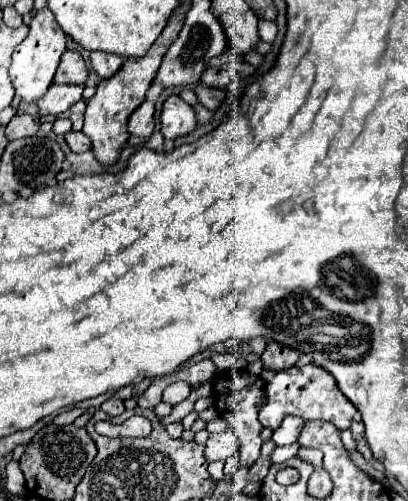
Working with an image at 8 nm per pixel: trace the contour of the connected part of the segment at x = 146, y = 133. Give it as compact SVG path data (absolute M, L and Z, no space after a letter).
M154 98L144 100L142 106L130 116L128 132L134 136L150 138L154 132L154 110L156 110L156 100Z

